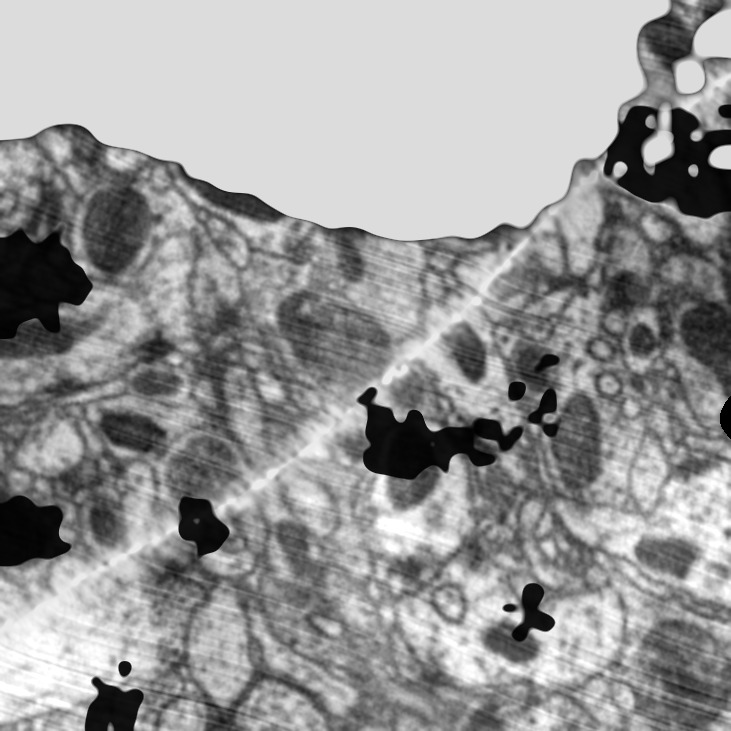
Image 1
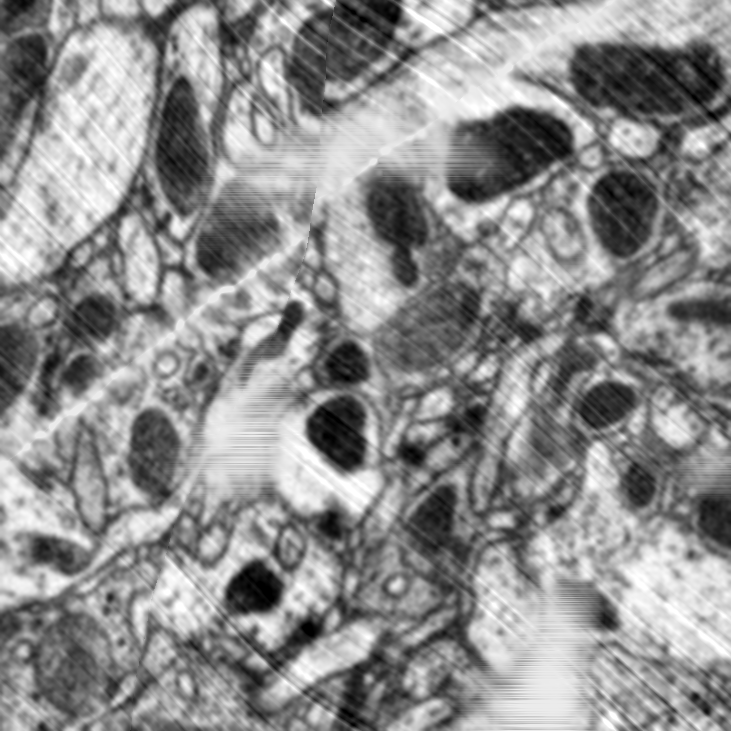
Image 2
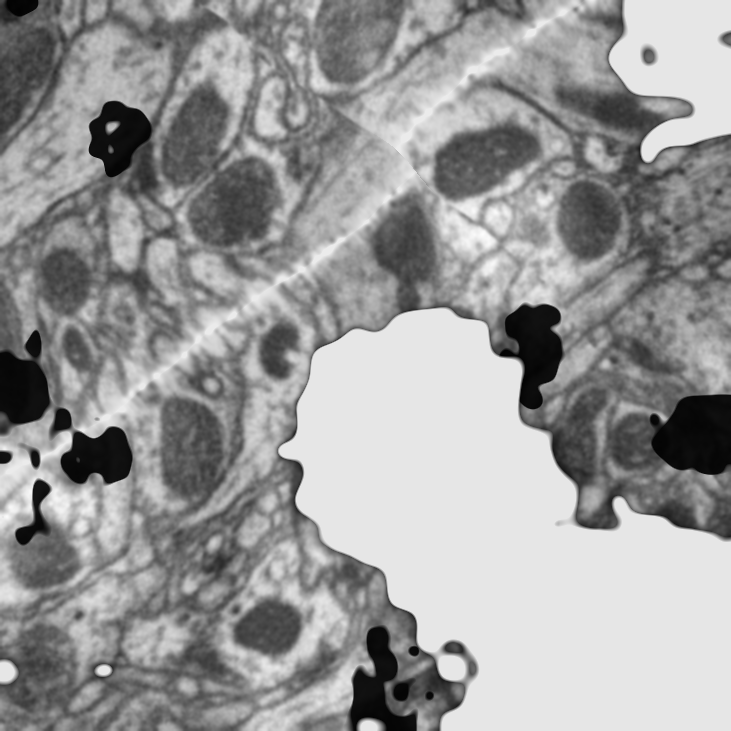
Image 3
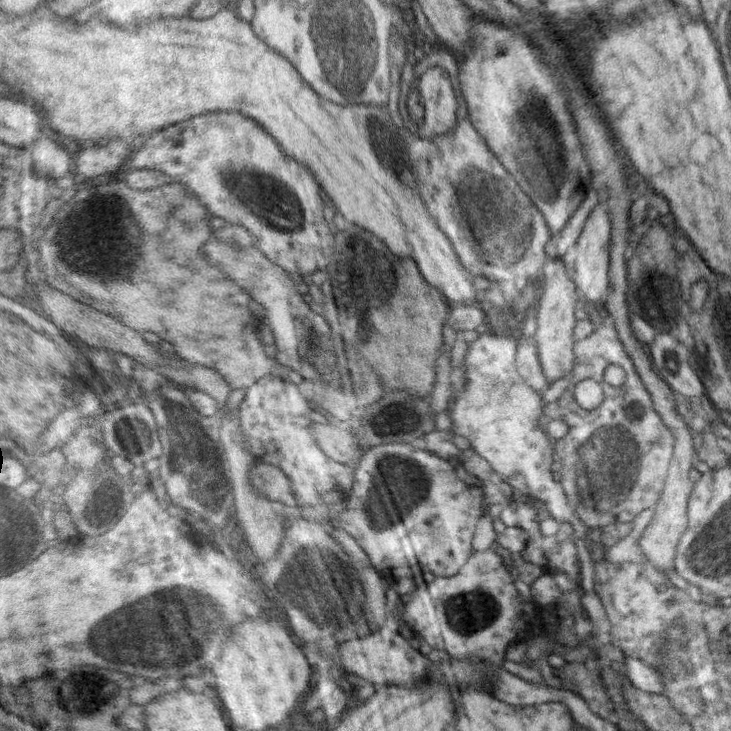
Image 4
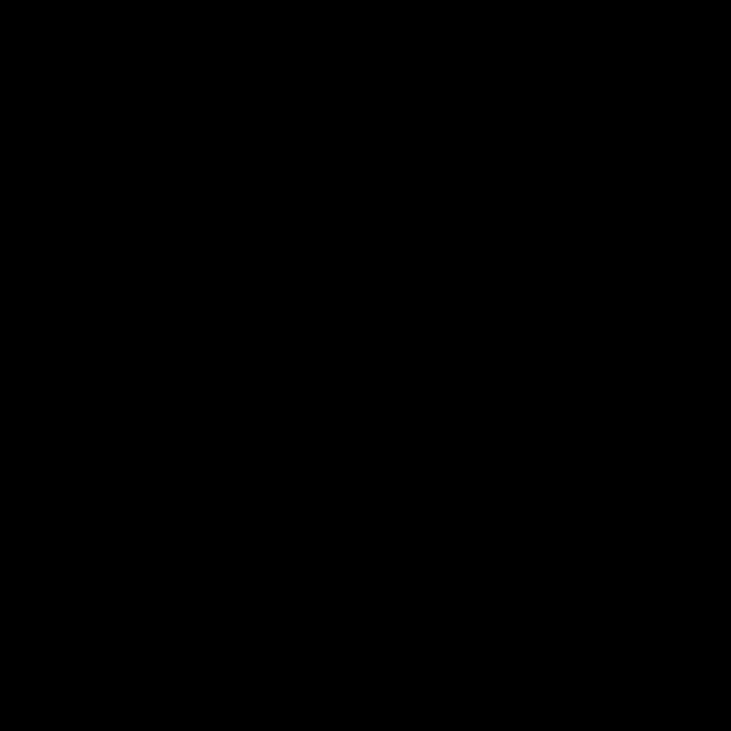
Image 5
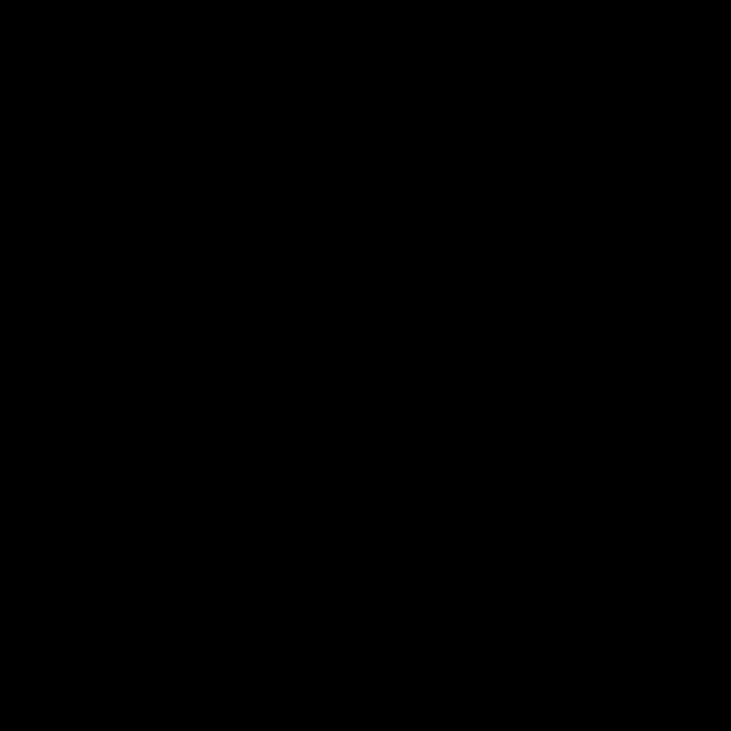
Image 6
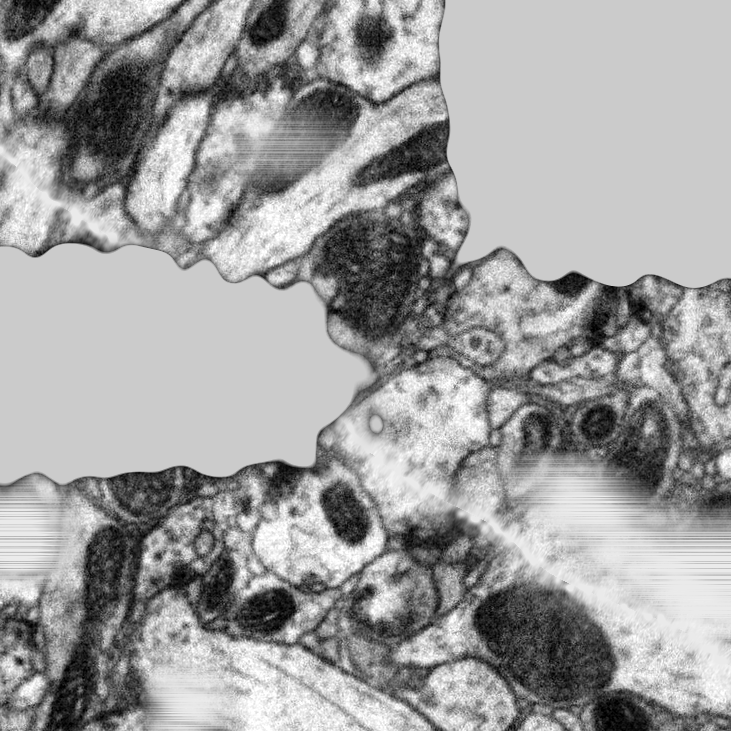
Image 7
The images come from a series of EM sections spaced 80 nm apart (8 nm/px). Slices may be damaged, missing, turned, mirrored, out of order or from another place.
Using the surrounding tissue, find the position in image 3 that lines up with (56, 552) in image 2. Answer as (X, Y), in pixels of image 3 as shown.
(57, 559)

